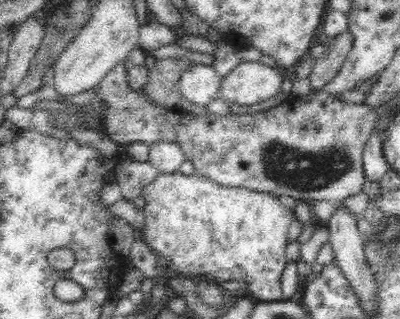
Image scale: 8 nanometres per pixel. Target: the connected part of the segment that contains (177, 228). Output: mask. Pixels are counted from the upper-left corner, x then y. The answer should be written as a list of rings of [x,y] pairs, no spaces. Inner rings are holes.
[[[180,171],[160,173],[142,189],[141,195],[146,202],[141,209],[146,216],[146,229],[142,239],[165,261],[166,268],[173,269],[180,277],[193,279],[195,276],[204,276],[218,284],[245,281],[248,286],[246,295],[255,296],[262,302],[283,300],[280,278],[288,263],[284,251],[288,245],[289,227],[295,215],[278,197],[244,187],[220,186],[196,172],[193,175],[183,175]]]

